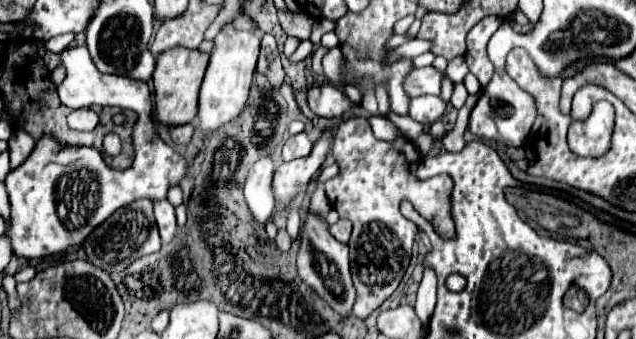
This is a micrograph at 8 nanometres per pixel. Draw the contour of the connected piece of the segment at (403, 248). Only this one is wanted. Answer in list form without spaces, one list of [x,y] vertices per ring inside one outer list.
[[[356,116],[342,120],[338,126],[332,144],[332,156],[336,158],[340,172],[332,180],[324,182],[324,190],[340,218],[350,220],[354,226],[348,246],[352,280],[358,296],[352,312],[356,318],[364,320],[376,308],[380,308],[386,298],[392,296],[410,266],[418,226],[400,214],[398,202],[412,202],[422,216],[434,220],[438,232],[452,234],[454,224],[448,214],[448,196],[452,192],[453,180],[447,174],[419,180],[416,170],[422,156],[414,142],[404,136],[398,136],[392,142],[378,140],[372,134],[366,118]]]

